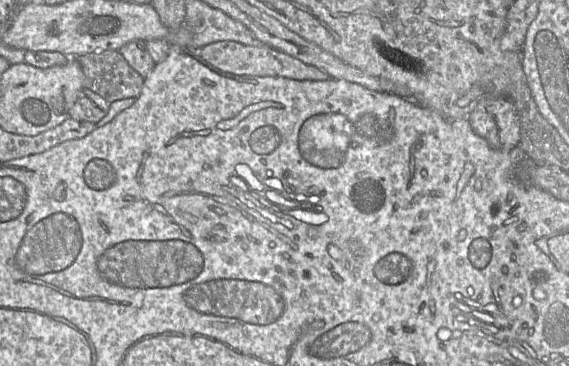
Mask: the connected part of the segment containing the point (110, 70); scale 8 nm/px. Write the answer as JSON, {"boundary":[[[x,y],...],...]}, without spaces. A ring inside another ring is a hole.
{"boundary":[[[118,50],[86,53],[74,58],[82,68],[84,88],[91,89],[110,103],[125,98],[138,98],[140,95],[145,79],[128,64]]]}

